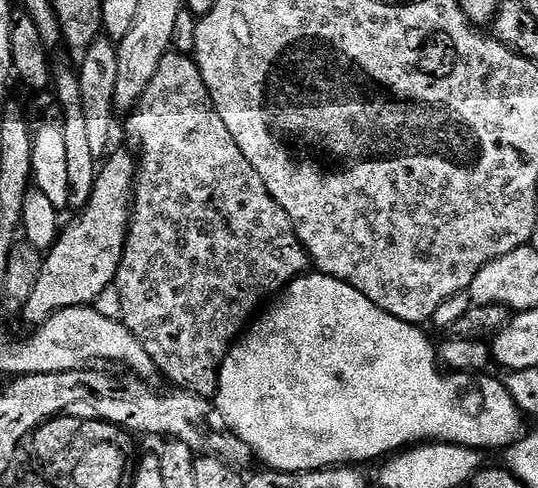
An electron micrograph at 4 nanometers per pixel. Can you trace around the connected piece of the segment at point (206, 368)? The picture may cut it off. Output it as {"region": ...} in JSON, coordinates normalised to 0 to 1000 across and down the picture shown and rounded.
{"region":[[[323,100],[307,111],[303,125],[296,125],[296,141],[288,141],[288,154],[281,158],[281,170],[273,174],[273,182],[266,182],[260,203],[255,205],[253,217],[234,244],[240,246],[232,252],[232,268],[255,291],[258,332],[255,363],[247,377],[247,412],[232,484],[232,508],[214,574],[225,619],[223,660],[230,662],[232,672],[243,682],[251,682],[258,707],[266,707],[266,715],[273,715],[273,723],[284,736],[286,754],[297,766],[301,760],[322,783],[316,787],[323,795],[359,801],[370,814],[394,820],[403,805],[403,775],[411,762],[411,742],[418,736],[428,711],[457,676],[459,664],[480,643],[481,631],[494,615],[528,596],[530,586],[543,572],[576,553],[578,533],[548,477],[541,445],[533,445],[519,412],[511,412],[504,395],[496,395],[496,379],[489,379],[489,363],[474,355],[467,330],[452,322],[452,305],[437,297],[437,281],[429,281],[422,256],[414,256],[414,240],[407,240],[392,207],[392,191],[370,150],[364,119],[357,111],[340,113]]]}

